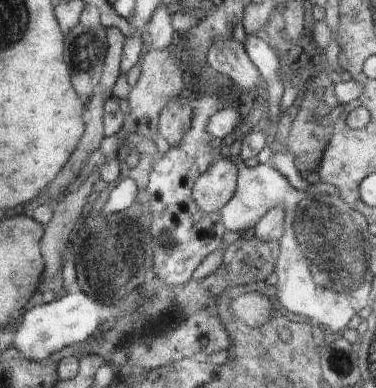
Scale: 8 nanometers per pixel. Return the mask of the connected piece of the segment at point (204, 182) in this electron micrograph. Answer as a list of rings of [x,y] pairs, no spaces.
[[[224,154],[195,182],[192,199],[203,212],[219,213],[236,192],[237,177],[238,168]]]

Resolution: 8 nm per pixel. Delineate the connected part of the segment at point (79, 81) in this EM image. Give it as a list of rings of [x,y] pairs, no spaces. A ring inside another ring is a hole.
[[[78,23],[64,38],[64,62],[72,70],[72,84],[78,86],[78,94],[94,94],[107,54],[105,28],[88,27]]]

